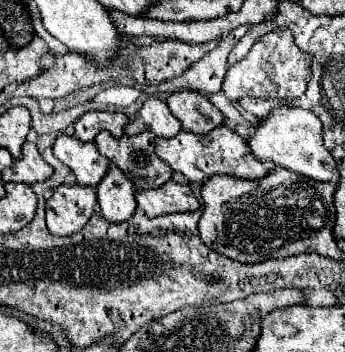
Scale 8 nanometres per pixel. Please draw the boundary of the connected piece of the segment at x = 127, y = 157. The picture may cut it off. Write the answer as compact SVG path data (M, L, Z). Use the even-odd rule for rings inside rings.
M101 130L97 134L97 138L95 138L95 144L97 144L101 156L109 158L117 168L121 168L125 172L125 176L129 180L133 180L137 190L143 190L143 188L161 188L171 178L171 174L173 174L173 170L169 166L165 166L163 160L157 160L157 154L155 154L155 136L151 132L143 132L143 134L137 134L137 136L121 136L117 140L109 132Z

